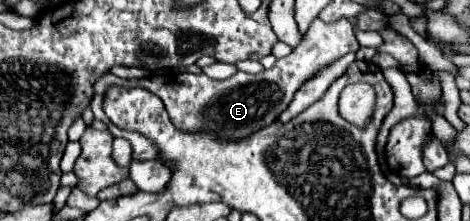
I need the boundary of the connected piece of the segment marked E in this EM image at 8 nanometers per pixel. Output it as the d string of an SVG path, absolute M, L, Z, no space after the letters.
M346 17L334 21L334 23L324 23L322 19L314 19L306 37L302 43L292 49L292 53L284 59L278 59L272 69L266 69L260 75L248 75L238 71L230 79L216 81L206 77L204 73L200 75L190 75L190 73L162 73L162 75L150 75L142 79L120 79L112 73L104 73L100 81L94 83L94 97L92 97L92 111L94 117L100 119L112 137L124 137L132 145L132 159L136 161L148 161L156 159L156 145L150 145L146 137L140 137L138 133L124 133L116 129L104 115L100 101L102 93L106 91L108 85L128 85L128 87L146 87L154 95L158 95L170 115L170 121L184 129L184 131L196 131L198 127L212 129L216 135L222 137L246 137L248 133L254 133L256 129L262 129L264 125L270 125L278 115L282 113L284 107L288 107L288 101L292 101L292 95L296 89L316 73L316 69L322 69L324 65L330 65L332 61L340 59L344 53L358 51L358 41L354 37L354 23Z

